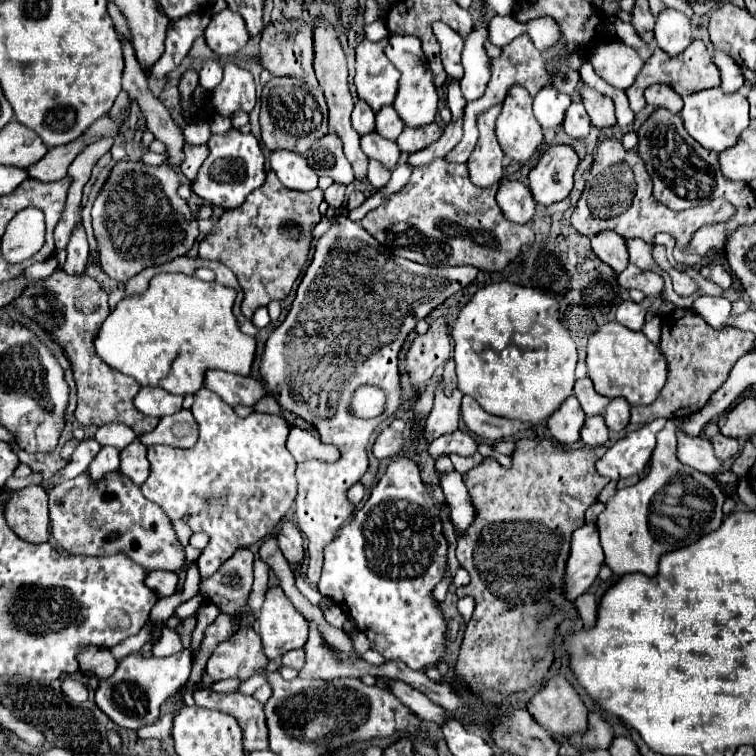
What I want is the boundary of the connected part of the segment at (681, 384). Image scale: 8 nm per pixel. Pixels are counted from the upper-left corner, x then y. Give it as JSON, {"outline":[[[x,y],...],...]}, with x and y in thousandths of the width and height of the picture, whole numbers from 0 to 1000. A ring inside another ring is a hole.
{"outline":[[[909,409],[898,414],[901,419],[890,419],[888,414],[877,425],[874,464],[885,478],[882,507],[861,536],[835,541],[835,560],[861,560],[869,552],[901,554],[917,549],[919,544],[933,538],[940,522],[956,509],[962,493],[972,483],[972,475],[978,475],[978,470],[985,470],[996,459],[999,443],[993,438],[978,438],[970,433],[946,438],[919,411]]]}

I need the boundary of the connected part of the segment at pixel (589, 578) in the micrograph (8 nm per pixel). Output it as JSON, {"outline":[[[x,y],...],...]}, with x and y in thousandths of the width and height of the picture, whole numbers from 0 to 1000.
{"outline":[[[774,692],[758,705],[758,713],[755,713],[755,734],[753,734],[750,758],[747,758],[753,792],[763,792],[784,774],[784,769],[795,755],[798,742],[800,742],[800,734],[792,718],[790,694]]]}

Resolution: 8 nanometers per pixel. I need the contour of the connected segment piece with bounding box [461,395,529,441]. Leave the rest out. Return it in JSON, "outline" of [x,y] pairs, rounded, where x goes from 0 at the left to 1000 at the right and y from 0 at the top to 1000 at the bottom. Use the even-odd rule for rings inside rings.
{"outline":[[[618,522],[612,525],[612,533],[610,533],[610,552],[626,575],[644,581],[644,583],[663,583],[663,581],[679,578],[687,570],[700,567],[694,560],[647,549],[644,544],[639,544],[634,538],[634,533],[628,528],[623,528]]]}

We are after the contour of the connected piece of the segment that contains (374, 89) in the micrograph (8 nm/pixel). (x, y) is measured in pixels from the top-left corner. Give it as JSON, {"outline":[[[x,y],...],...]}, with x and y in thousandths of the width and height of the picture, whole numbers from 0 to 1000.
{"outline":[[[480,52],[472,60],[470,104],[467,104],[472,128],[483,134],[496,149],[504,142],[520,136],[525,110],[528,110],[528,94],[509,75],[509,67],[507,67],[509,60],[512,60],[512,52],[504,52],[499,57]]]}

